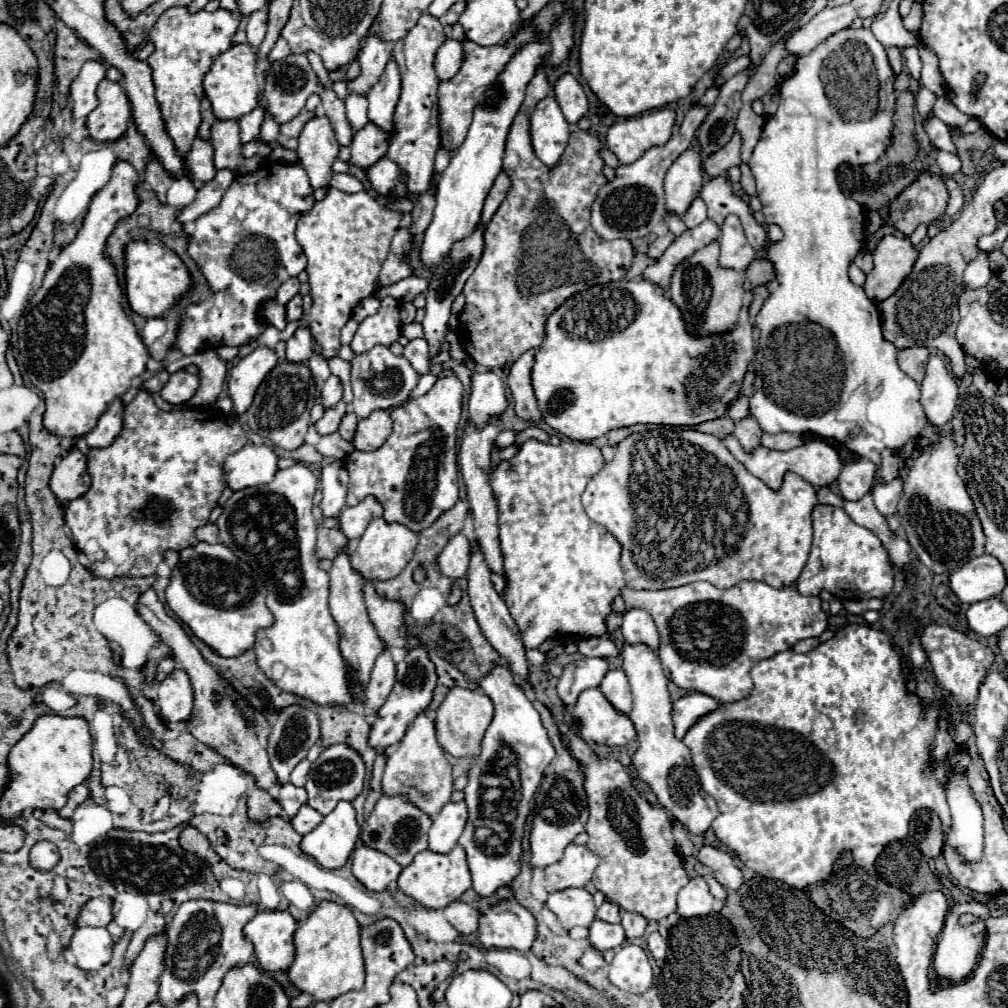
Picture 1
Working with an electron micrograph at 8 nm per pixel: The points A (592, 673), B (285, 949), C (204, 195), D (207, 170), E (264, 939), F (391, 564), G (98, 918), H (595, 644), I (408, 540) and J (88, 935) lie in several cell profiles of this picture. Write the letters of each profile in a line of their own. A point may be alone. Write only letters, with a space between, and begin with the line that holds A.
A
B E
C
D
F I
G
H
J

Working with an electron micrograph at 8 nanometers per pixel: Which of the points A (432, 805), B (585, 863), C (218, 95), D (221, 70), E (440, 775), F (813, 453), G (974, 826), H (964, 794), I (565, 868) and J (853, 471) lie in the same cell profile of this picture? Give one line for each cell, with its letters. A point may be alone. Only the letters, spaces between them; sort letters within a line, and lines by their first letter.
A E
B I
C D
F
G H
J

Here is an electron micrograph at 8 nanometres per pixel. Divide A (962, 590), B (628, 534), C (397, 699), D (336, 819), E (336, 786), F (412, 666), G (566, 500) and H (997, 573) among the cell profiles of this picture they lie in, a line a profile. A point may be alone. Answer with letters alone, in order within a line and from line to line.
A H
B
C F
D
E
G

